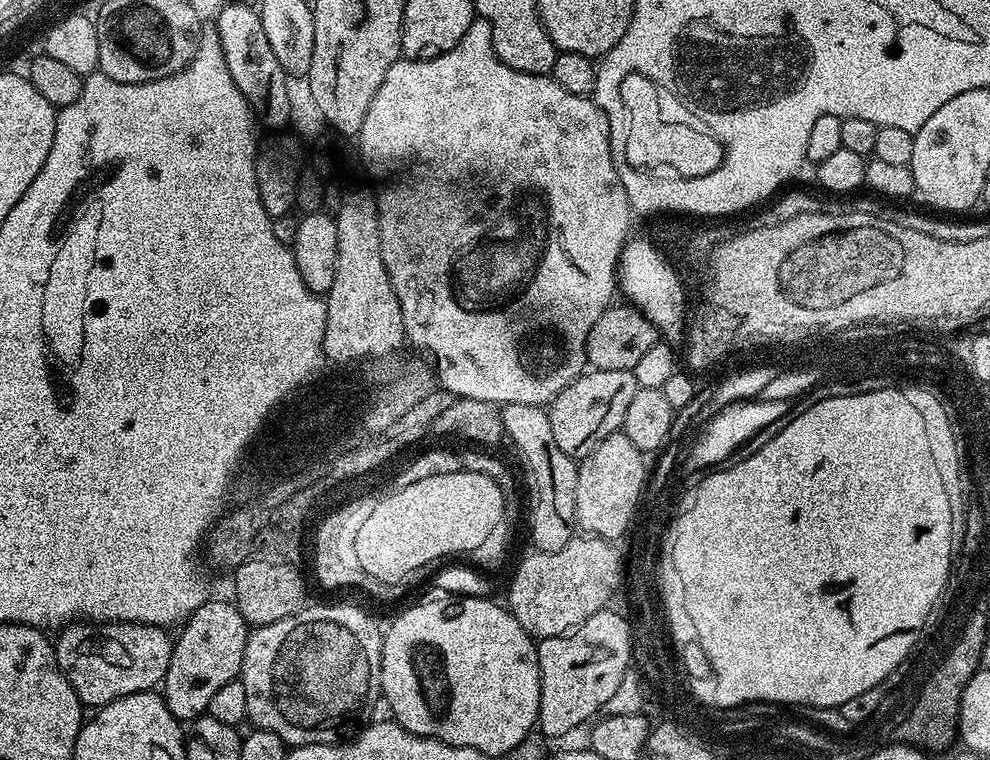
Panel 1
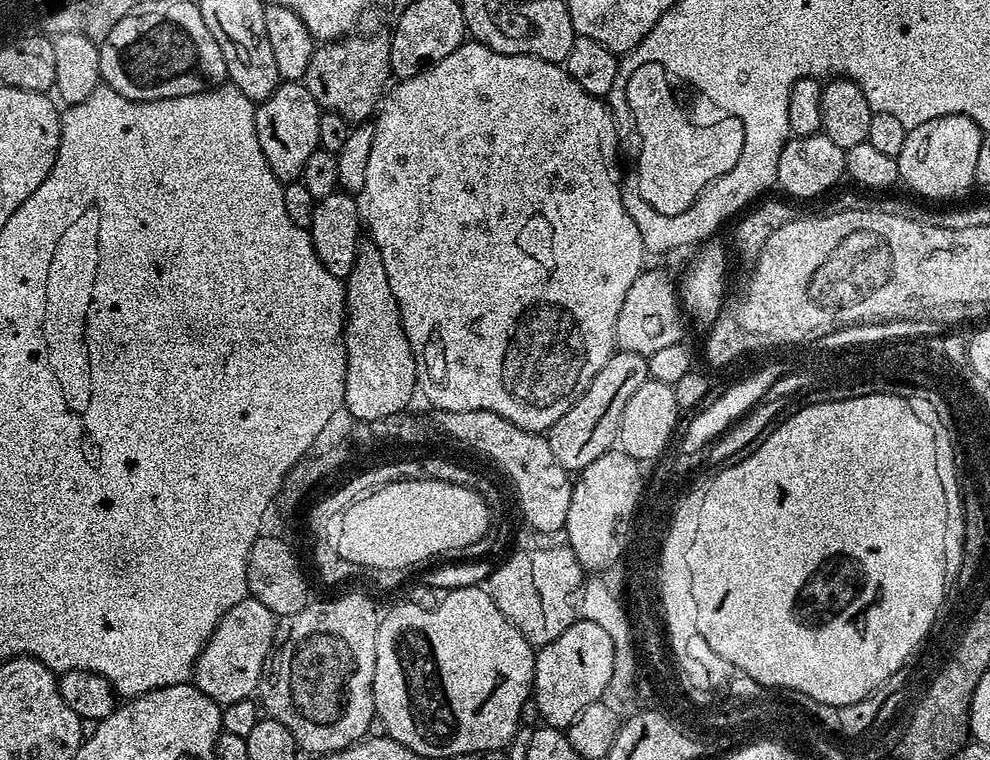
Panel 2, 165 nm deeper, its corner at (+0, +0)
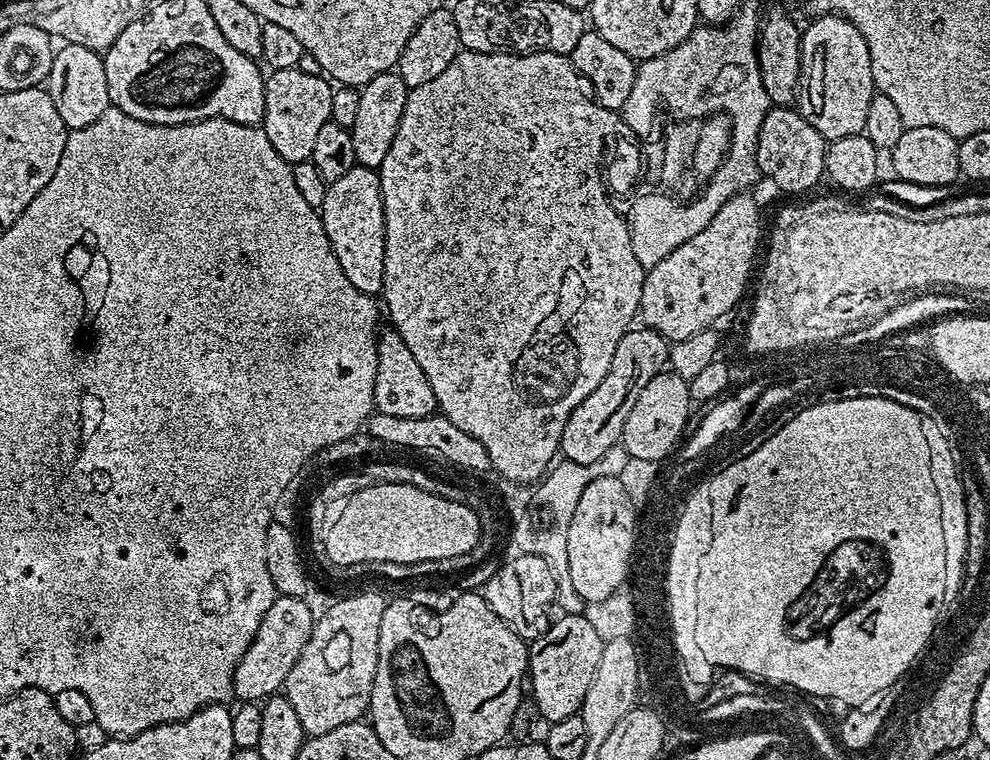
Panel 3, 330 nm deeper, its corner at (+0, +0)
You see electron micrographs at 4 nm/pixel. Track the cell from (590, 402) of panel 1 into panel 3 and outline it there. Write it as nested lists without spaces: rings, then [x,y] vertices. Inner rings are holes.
[[[636,326],[627,332],[618,342],[614,350],[614,359],[610,361],[610,370],[606,370],[606,378],[574,406],[570,418],[566,418],[566,426],[562,430],[559,455],[570,462],[593,464],[606,454],[606,450],[617,447],[621,443],[620,435],[626,426],[626,417],[634,407],[634,401],[646,382],[658,373],[665,371],[668,363],[669,341],[652,328]]]

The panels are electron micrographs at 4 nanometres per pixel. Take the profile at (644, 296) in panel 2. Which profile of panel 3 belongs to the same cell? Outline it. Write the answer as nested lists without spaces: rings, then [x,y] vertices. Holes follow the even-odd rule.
[[[752,194],[730,198],[726,206],[706,222],[706,230],[698,230],[690,242],[682,242],[678,250],[670,250],[662,262],[645,271],[638,313],[643,327],[654,329],[669,342],[690,338],[690,334],[713,327],[717,323],[715,320],[722,319],[743,298],[748,279],[751,281],[754,276],[752,263],[756,260],[756,247],[760,244],[760,208],[755,198],[748,195]]]

